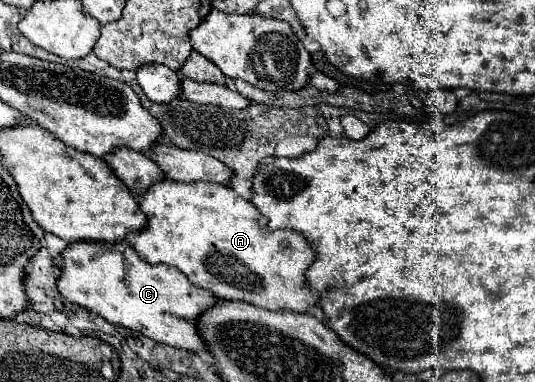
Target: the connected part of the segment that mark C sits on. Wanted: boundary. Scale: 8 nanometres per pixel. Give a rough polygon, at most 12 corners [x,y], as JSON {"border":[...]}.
{"border":[[124,240],[72,242],[64,300],[154,342],[204,350],[214,296]]}

